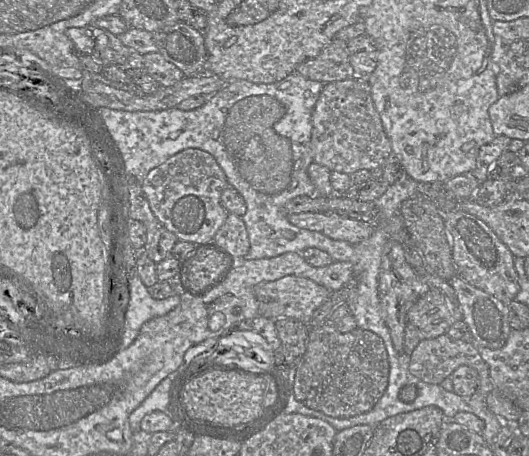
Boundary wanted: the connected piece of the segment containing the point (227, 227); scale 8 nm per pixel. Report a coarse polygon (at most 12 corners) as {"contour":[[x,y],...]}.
{"contour":[[229,213],[213,240],[234,259],[250,243],[242,218]]}

